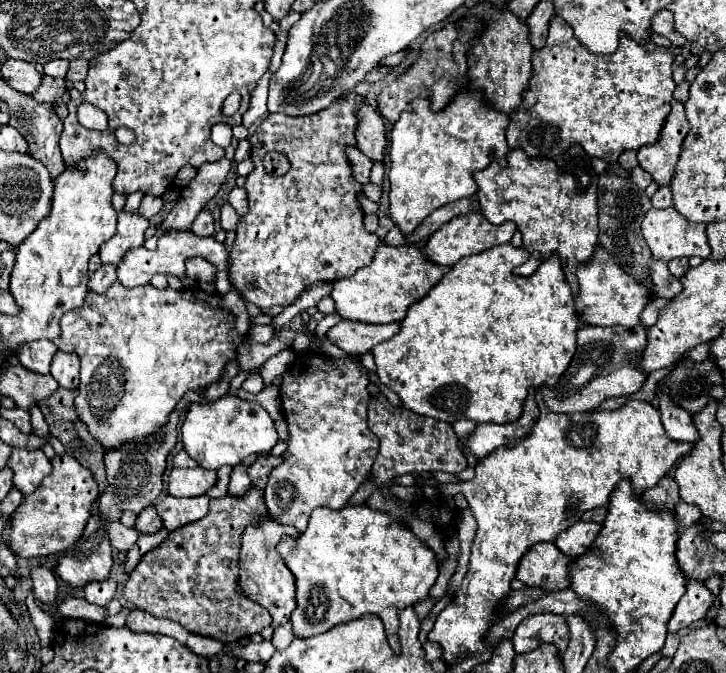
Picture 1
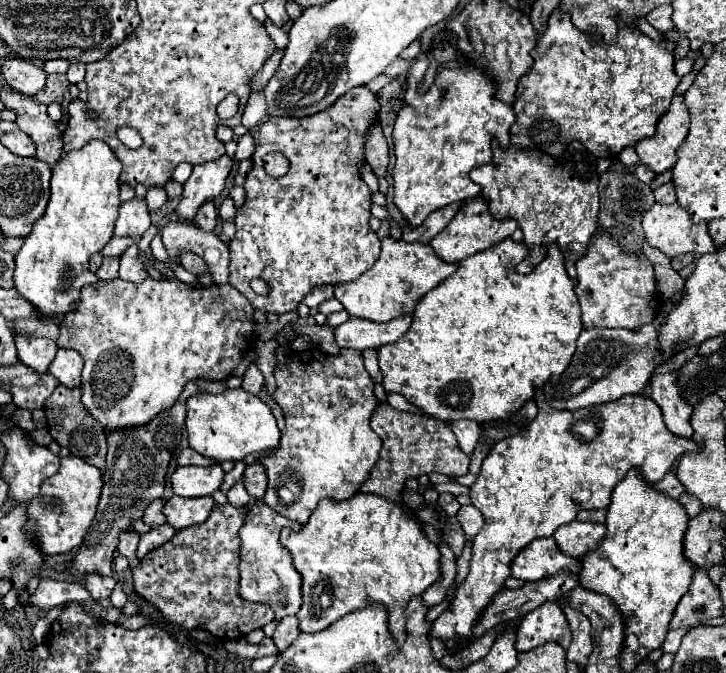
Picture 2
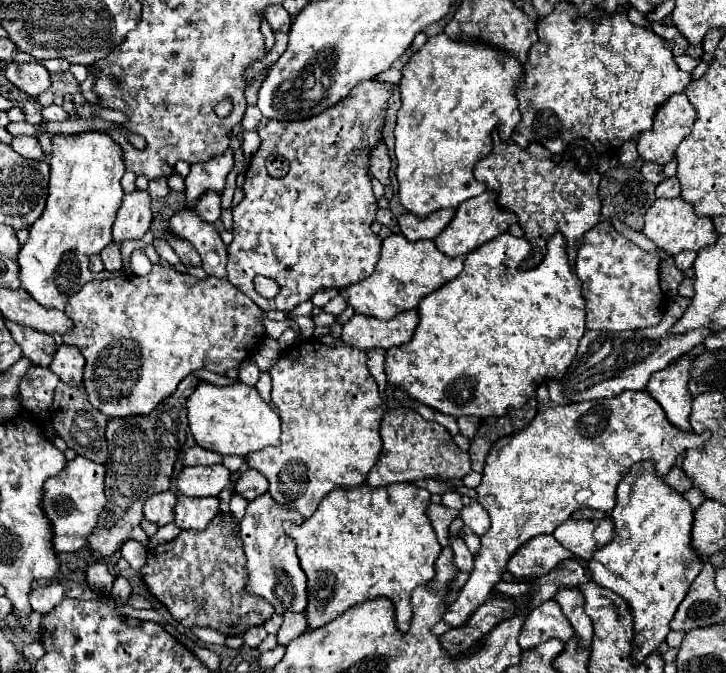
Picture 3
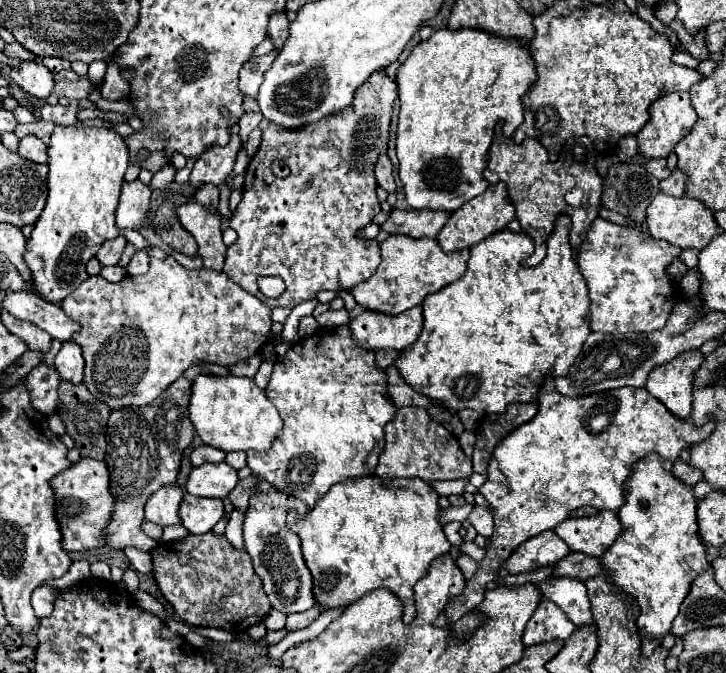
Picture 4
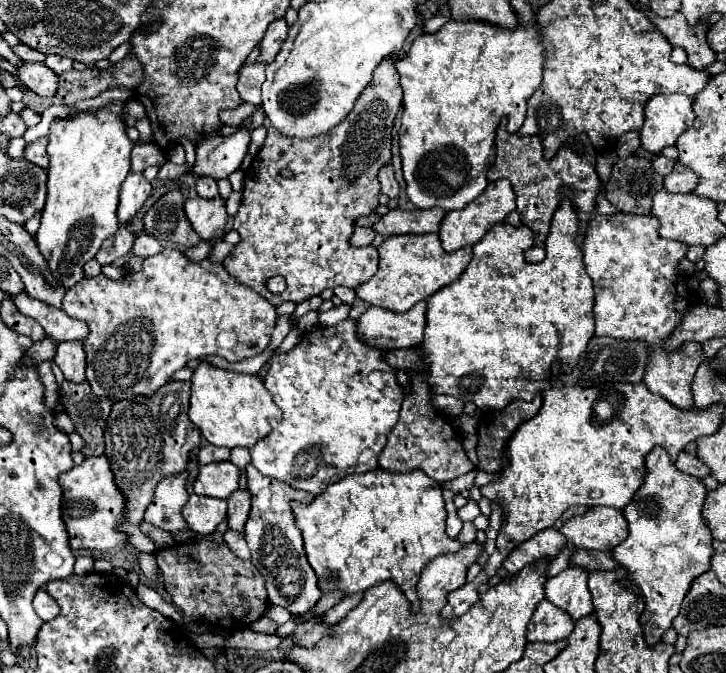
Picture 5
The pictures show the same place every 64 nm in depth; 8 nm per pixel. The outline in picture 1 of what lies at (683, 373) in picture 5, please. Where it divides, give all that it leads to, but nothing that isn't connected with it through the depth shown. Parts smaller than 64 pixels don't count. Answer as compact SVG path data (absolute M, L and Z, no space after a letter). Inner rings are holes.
M664 386L658 398L660 398L660 414L662 414L662 426L666 430L666 436L676 442L696 444L700 440L700 434L692 422L692 416L688 416L688 412L684 412L682 408L676 408L676 404L668 400L668 390Z

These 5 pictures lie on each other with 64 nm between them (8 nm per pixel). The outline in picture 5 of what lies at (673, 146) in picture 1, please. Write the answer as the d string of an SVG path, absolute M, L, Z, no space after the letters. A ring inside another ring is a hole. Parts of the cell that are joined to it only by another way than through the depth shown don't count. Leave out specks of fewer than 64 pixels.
M656 94L646 104L644 112L646 112L646 120L640 130L640 142L644 150L648 150L650 154L660 154L666 146L674 146L678 136L688 128L692 128L692 122L696 118L692 112L692 98L684 94Z

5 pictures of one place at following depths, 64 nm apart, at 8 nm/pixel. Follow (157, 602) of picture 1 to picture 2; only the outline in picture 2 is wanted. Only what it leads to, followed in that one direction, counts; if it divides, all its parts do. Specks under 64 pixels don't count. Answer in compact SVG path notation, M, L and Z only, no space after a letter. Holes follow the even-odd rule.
M230 502L214 504L206 522L178 530L172 538L148 552L132 570L136 594L148 600L168 620L184 630L204 630L220 640L244 638L248 632L264 628L274 620L272 608L248 602L238 594L238 532L250 512L250 504L236 508Z

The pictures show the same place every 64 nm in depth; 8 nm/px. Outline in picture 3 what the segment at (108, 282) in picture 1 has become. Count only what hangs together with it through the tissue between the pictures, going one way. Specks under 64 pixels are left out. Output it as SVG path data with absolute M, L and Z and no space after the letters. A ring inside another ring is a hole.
M112 244L108 248L104 248L104 252L100 252L102 262L104 262L104 270L106 272L118 272L122 268L122 258L120 258L120 250L112 248Z

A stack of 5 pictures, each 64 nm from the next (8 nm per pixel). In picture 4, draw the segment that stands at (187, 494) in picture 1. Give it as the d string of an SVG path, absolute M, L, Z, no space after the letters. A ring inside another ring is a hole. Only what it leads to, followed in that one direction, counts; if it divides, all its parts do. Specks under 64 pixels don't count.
M226 462L220 464L202 464L198 468L192 468L184 488L192 496L202 498L224 498L232 492L236 486L238 472L230 468Z

